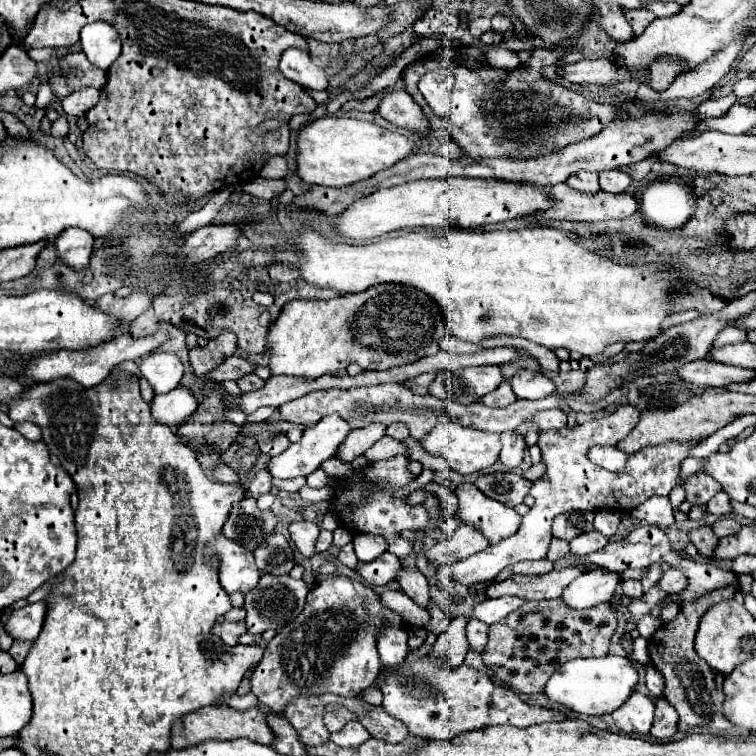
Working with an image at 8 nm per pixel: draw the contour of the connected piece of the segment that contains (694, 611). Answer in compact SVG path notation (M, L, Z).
M737 585L733 587L723 587L717 589L693 603L683 603L679 615L661 625L649 639L649 657L651 663L655 665L655 669L663 675L665 679L665 687L663 687L663 697L677 709L679 713L679 727L701 727L707 723L713 723L713 715L715 711L721 711L723 705L723 675L719 671L713 671L693 649L693 639L695 639L695 631L697 625L701 621L701 617L705 615L705 611L725 599L733 599L733 595L737 593Z

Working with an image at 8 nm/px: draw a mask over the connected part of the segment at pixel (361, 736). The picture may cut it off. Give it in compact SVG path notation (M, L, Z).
M351 721L351 723L347 723L341 731L331 733L329 739L331 739L333 743L341 745L341 747L357 747L357 745L365 743L365 741L369 739L369 735L367 735L367 729L365 729L361 723Z

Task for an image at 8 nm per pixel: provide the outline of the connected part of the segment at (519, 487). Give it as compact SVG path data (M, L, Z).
M489 473L489 475L479 475L475 479L475 485L487 497L501 501L503 505L515 507L515 505L523 503L533 481L529 481L517 473Z

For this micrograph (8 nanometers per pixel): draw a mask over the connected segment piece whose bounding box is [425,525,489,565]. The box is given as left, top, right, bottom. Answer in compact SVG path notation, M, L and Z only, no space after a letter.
M461 525L449 539L433 545L425 551L429 563L435 565L449 565L455 561L465 559L467 555L475 555L479 551L485 551L489 547L487 539L473 527Z

